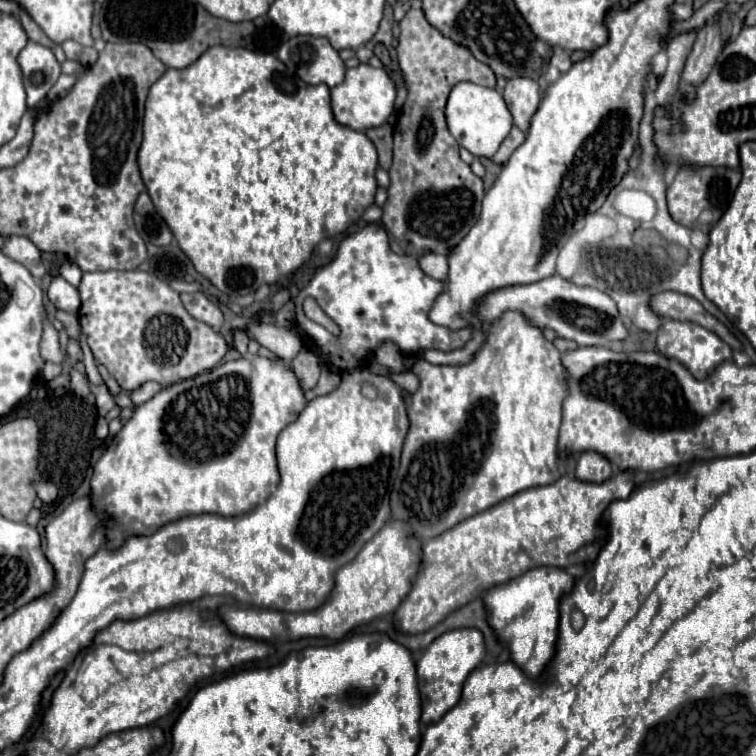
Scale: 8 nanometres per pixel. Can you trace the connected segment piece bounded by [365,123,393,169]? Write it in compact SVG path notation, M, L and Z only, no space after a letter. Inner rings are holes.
M383 123L379 127L373 127L373 129L367 129L365 131L367 137L373 141L373 145L377 147L377 153L379 153L379 167L383 169L389 169L389 163L391 163L391 149L393 149L393 127Z

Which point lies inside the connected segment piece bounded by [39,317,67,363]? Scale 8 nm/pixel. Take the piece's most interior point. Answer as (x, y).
(50, 351)

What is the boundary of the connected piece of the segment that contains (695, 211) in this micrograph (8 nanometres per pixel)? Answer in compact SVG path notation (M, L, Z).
M681 167L667 189L667 207L675 223L707 233L729 207L741 173L729 167Z

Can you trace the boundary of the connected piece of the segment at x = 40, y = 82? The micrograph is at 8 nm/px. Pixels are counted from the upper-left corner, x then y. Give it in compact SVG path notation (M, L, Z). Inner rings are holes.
M29 41L17 57L23 73L23 85L27 93L27 105L35 105L49 93L51 85L61 75L61 65L57 63L53 51L35 41Z

